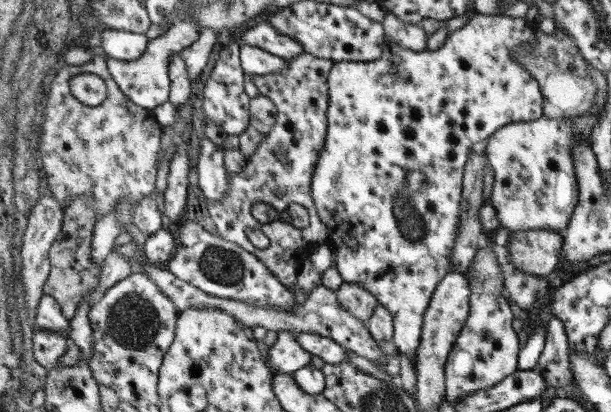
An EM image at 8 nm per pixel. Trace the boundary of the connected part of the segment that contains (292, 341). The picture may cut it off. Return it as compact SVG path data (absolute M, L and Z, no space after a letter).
M277 331L276 343L268 349L268 365L273 375L294 373L311 365L314 354L297 343L297 334Z

